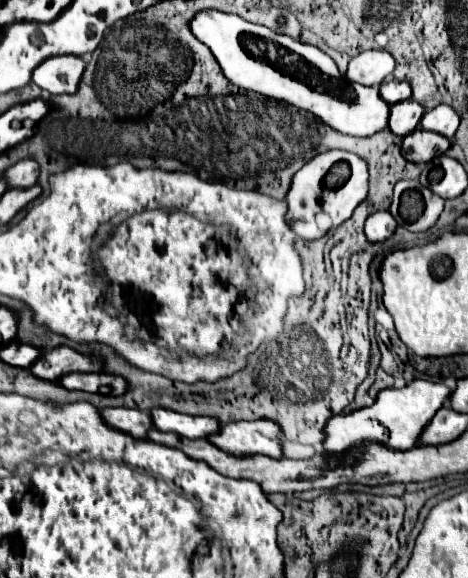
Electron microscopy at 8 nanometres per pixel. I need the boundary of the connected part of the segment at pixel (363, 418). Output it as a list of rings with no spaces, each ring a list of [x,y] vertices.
[[[414,380],[412,384],[396,390],[382,390],[376,402],[368,408],[360,408],[352,414],[332,416],[326,426],[326,452],[346,452],[360,442],[380,442],[384,432],[388,432],[388,446],[396,446],[398,450],[408,450],[410,446],[418,444],[422,430],[434,418],[434,414],[446,404],[452,390],[446,384],[428,382],[428,380]]]

